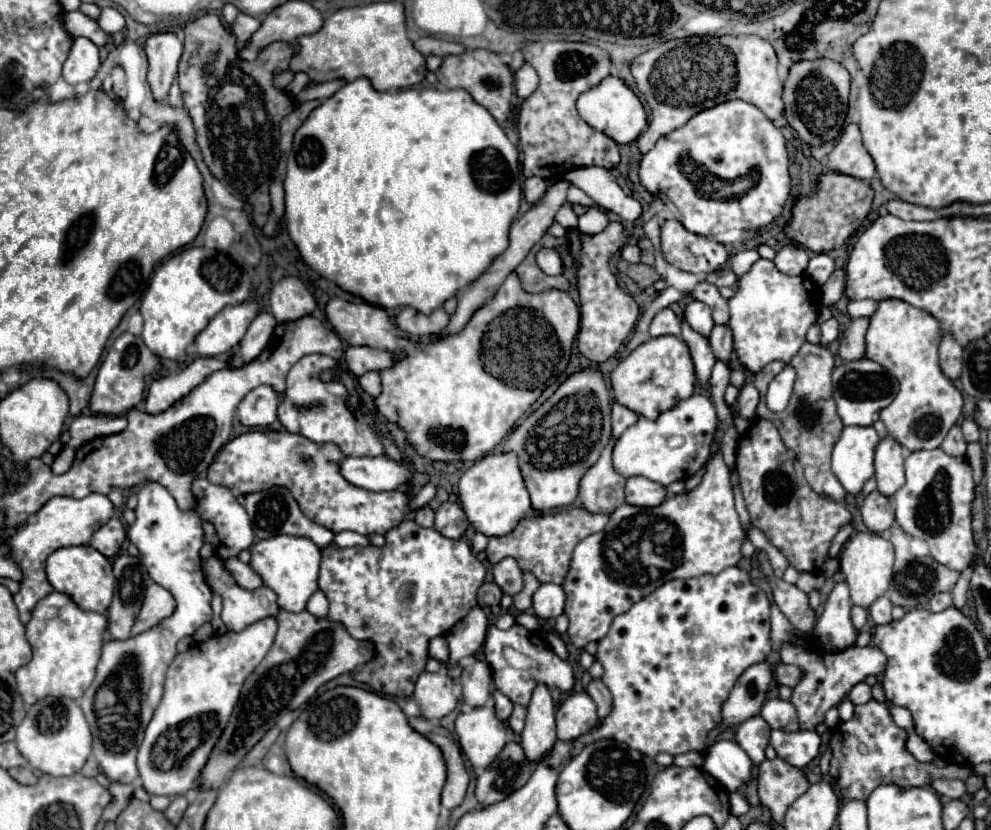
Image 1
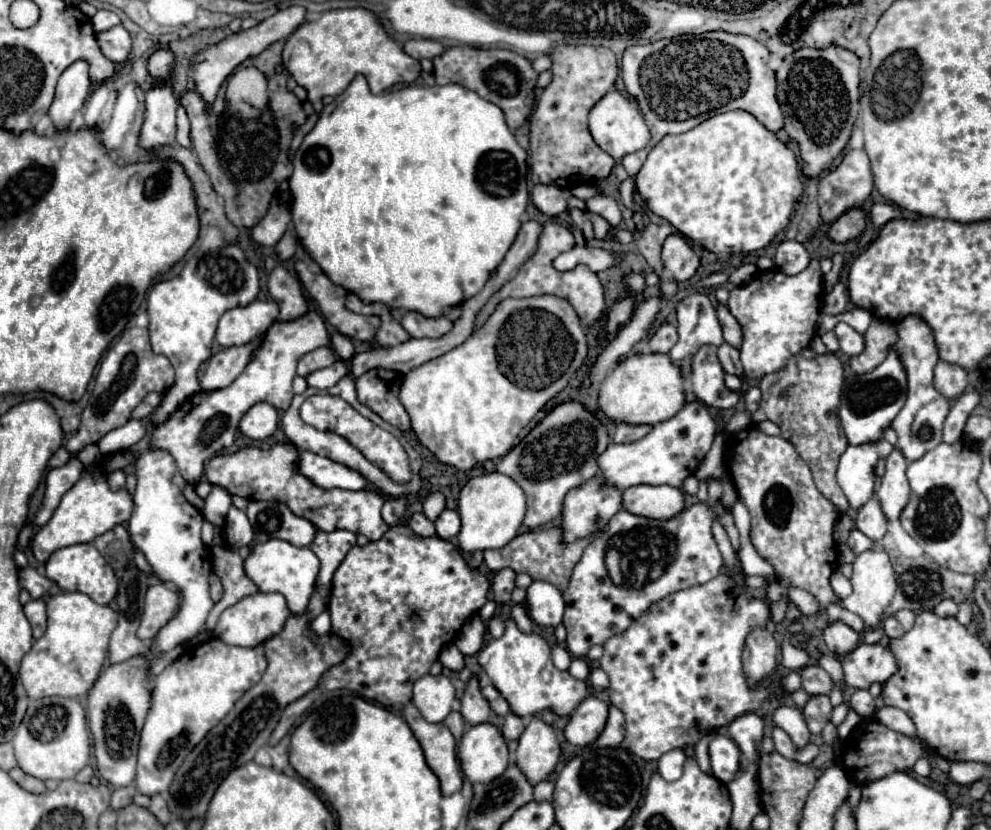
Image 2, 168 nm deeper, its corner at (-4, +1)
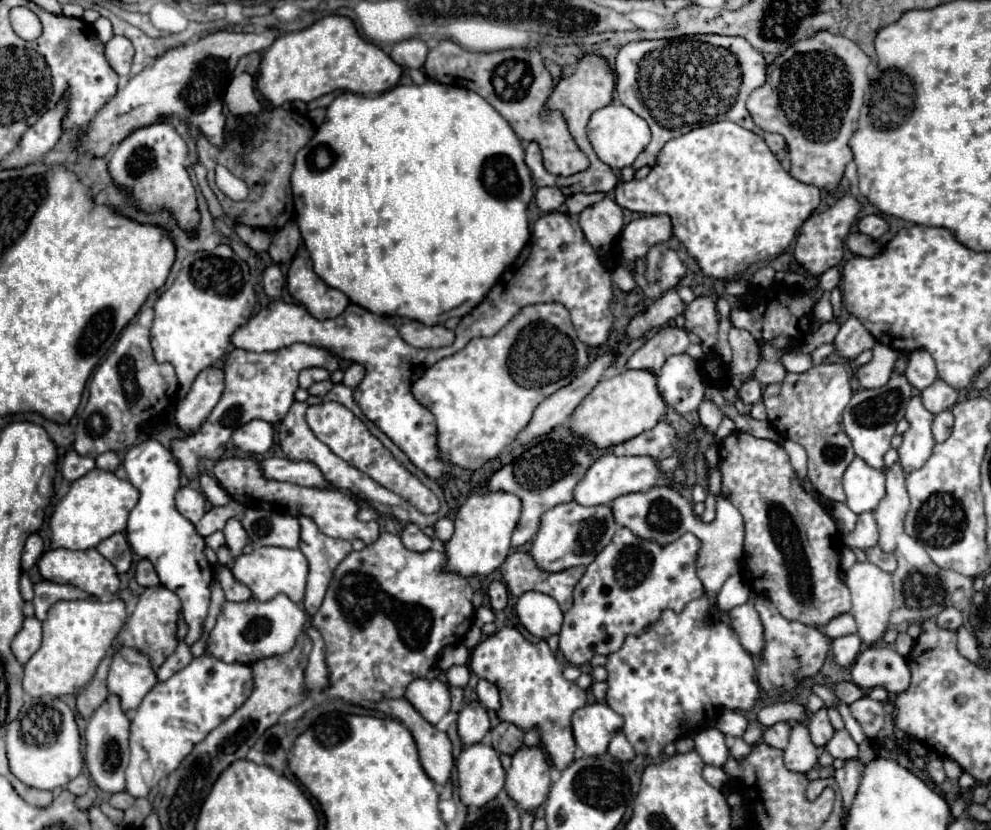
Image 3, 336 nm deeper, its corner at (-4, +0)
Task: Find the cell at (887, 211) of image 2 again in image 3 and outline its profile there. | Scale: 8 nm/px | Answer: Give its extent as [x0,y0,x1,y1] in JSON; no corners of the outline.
[857,215,889,239]

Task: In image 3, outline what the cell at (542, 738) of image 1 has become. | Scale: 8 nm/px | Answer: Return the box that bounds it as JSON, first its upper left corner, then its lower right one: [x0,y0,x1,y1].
[505,747,551,813]

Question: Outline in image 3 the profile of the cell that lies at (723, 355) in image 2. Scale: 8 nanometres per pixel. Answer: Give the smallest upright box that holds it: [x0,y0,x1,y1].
[739,379,761,405]

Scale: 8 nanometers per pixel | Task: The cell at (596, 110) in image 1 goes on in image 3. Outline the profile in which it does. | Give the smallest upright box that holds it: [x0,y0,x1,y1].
[587,99,651,169]

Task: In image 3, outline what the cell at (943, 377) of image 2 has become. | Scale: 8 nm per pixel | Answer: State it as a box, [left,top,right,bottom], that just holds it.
[921,379,959,415]

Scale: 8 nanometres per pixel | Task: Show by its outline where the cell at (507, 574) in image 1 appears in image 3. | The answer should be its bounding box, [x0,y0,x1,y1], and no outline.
[487,581,509,611]

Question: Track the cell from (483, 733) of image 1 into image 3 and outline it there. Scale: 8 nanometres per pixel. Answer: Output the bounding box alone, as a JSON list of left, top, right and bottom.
[457,743,505,807]

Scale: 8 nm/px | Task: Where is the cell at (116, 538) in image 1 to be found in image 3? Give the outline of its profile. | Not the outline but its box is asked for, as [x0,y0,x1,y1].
[97,533,131,573]

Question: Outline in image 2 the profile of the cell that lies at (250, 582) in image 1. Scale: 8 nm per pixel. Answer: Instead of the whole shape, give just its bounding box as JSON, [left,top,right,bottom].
[205,546,259,634]

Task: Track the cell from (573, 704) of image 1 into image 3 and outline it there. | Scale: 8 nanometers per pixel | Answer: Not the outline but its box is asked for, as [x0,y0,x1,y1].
[573,703,623,757]

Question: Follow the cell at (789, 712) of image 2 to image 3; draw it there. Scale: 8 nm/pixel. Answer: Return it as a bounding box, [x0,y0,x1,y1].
[785,723,817,773]

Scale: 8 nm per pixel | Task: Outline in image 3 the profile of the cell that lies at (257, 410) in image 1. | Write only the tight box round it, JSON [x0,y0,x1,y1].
[231,419,273,455]

